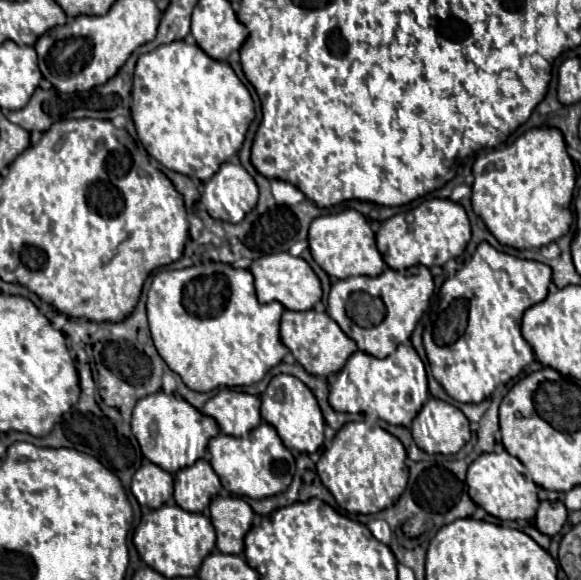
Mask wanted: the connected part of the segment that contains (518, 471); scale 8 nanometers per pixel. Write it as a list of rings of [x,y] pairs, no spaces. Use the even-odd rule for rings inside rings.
[[[490,452],[480,454],[470,466],[468,466],[470,478],[466,478],[466,484],[470,486],[470,498],[482,506],[490,516],[506,522],[506,520],[532,520],[538,510],[538,486],[530,480],[526,474],[524,464],[510,456],[508,452]]]

